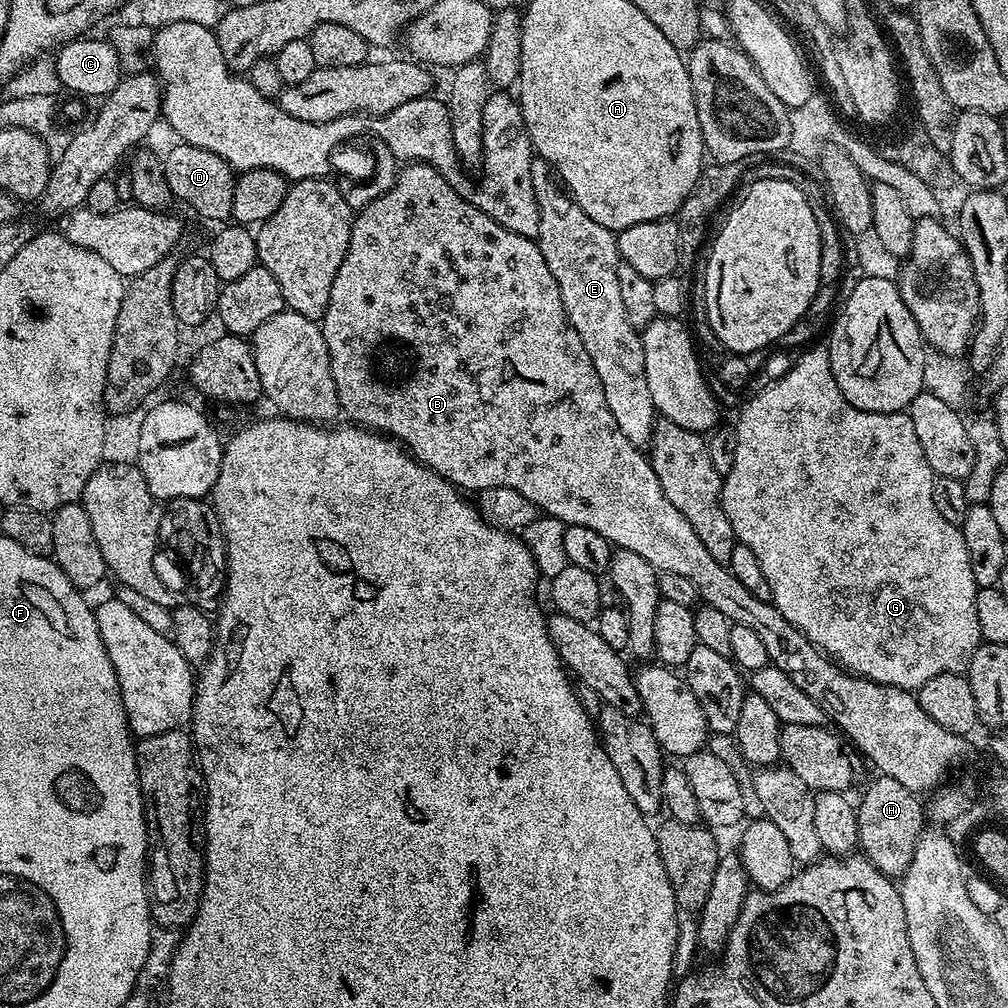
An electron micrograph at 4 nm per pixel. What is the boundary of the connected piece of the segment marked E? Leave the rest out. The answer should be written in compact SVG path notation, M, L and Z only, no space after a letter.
M533 159L530 178L534 178L534 198L538 198L538 234L534 239L542 250L542 258L546 258L546 266L550 266L550 274L554 274L554 282L558 282L570 326L578 330L578 338L582 338L582 346L586 346L586 354L590 354L590 362L594 362L598 378L602 378L606 406L610 406L610 414L614 414L618 430L622 430L636 448L643 449L652 439L652 427L656 425L658 413L650 398L650 386L646 386L644 341L641 333L630 326L630 318L626 318L626 310L622 306L622 289L618 287L618 266L622 261L616 248L616 236L606 226L598 226L598 222L594 222L594 218L576 204L554 179L552 167L546 161Z

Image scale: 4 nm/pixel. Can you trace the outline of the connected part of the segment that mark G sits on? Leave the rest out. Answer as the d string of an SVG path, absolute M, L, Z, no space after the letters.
M805 347L788 372L782 373L777 380L775 377L761 392L749 395L748 405L746 400L739 409L740 417L734 421L734 466L730 466L720 486L722 510L726 518L730 518L737 541L750 546L754 558L758 558L762 565L762 574L766 574L766 582L770 582L771 601L782 618L786 618L786 622L793 624L815 648L840 667L855 676L909 690L920 689L930 682L930 678L943 672L967 673L974 650L982 643L978 614L974 611L977 589L974 570L970 570L970 554L966 550L963 531L946 522L946 518L938 514L938 506L934 506L934 474L930 462L926 462L926 454L922 454L922 442L918 442L912 417L907 411L867 412L858 410L858 406L850 406L842 390L838 390L838 382L834 382L827 347L816 347Z

